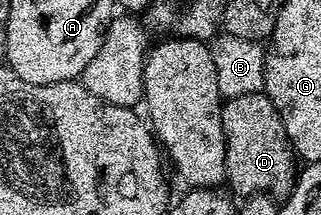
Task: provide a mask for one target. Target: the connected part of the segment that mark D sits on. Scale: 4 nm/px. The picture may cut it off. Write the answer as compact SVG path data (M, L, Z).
M265 90L226 99L222 104L222 128L226 146L226 183L235 196L249 197L259 192L275 197L290 194L300 163L280 113L266 96Z

